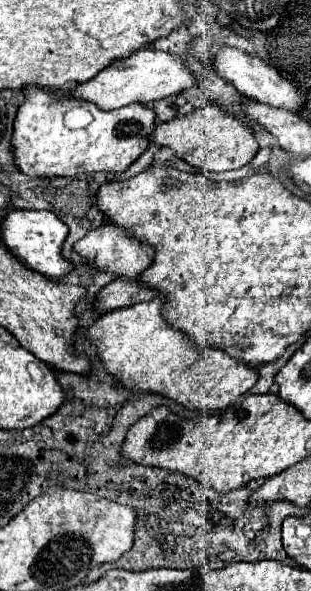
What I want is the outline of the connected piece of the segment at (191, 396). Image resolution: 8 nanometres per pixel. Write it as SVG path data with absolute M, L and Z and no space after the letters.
M154 298L150 302L140 302L134 306L126 306L120 310L112 310L104 314L94 326L88 330L88 338L92 344L98 346L98 354L110 374L122 380L122 386L138 390L138 392L158 392L176 400L186 408L206 408L206 410L220 410L234 404L242 394L246 394L258 382L258 368L250 368L240 358L228 356L222 348L206 348L198 350L194 340L190 340L184 332L168 322L162 316L164 300Z

